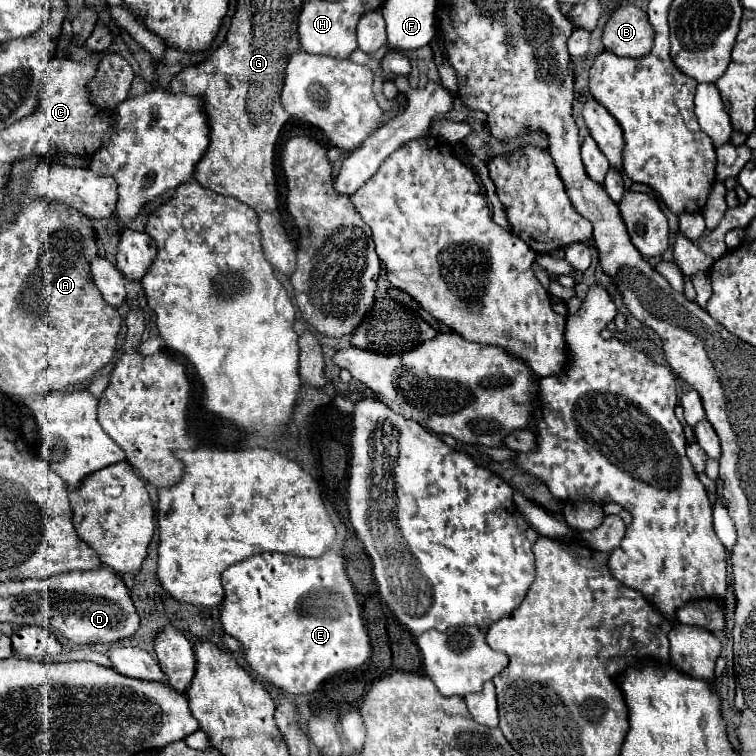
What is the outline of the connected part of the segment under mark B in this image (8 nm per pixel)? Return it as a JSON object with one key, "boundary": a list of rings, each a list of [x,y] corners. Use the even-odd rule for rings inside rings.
{"boundary":[[[624,5],[610,13],[604,25],[602,43],[618,57],[642,57],[652,49],[654,29],[640,7]]]}

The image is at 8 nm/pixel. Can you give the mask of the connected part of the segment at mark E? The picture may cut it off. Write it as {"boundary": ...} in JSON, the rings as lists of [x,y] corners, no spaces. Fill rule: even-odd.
{"boundary":[[[326,551],[316,559],[298,559],[282,553],[262,553],[228,567],[222,573],[226,599],[220,607],[224,631],[242,643],[250,669],[286,695],[314,693],[330,675],[356,671],[371,658],[372,645],[362,619],[362,607],[346,575],[346,557]]]}

